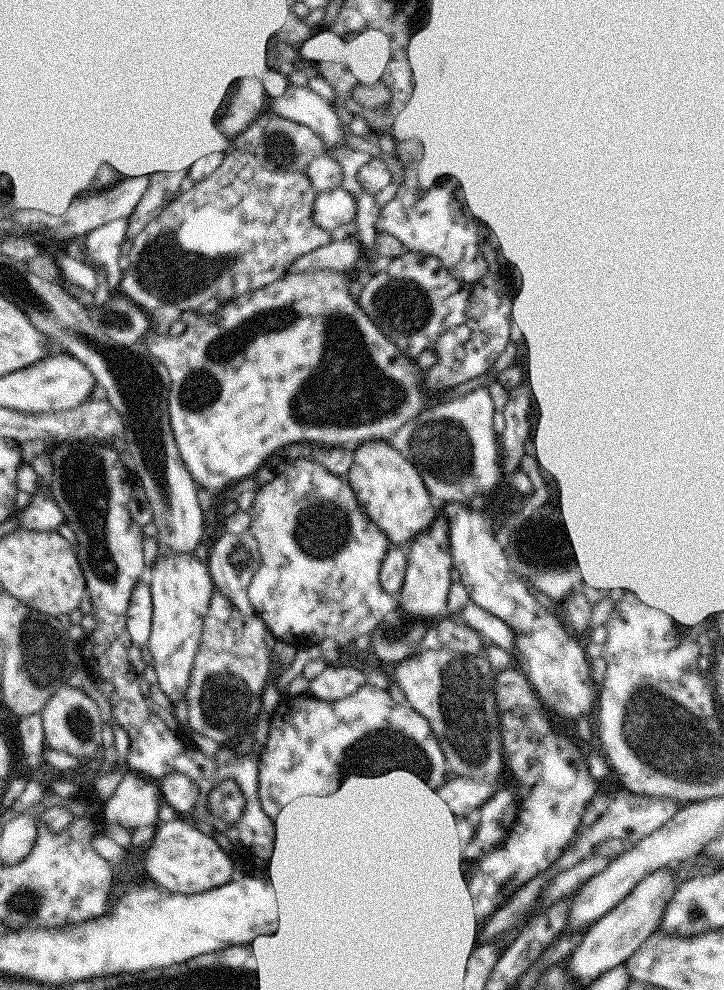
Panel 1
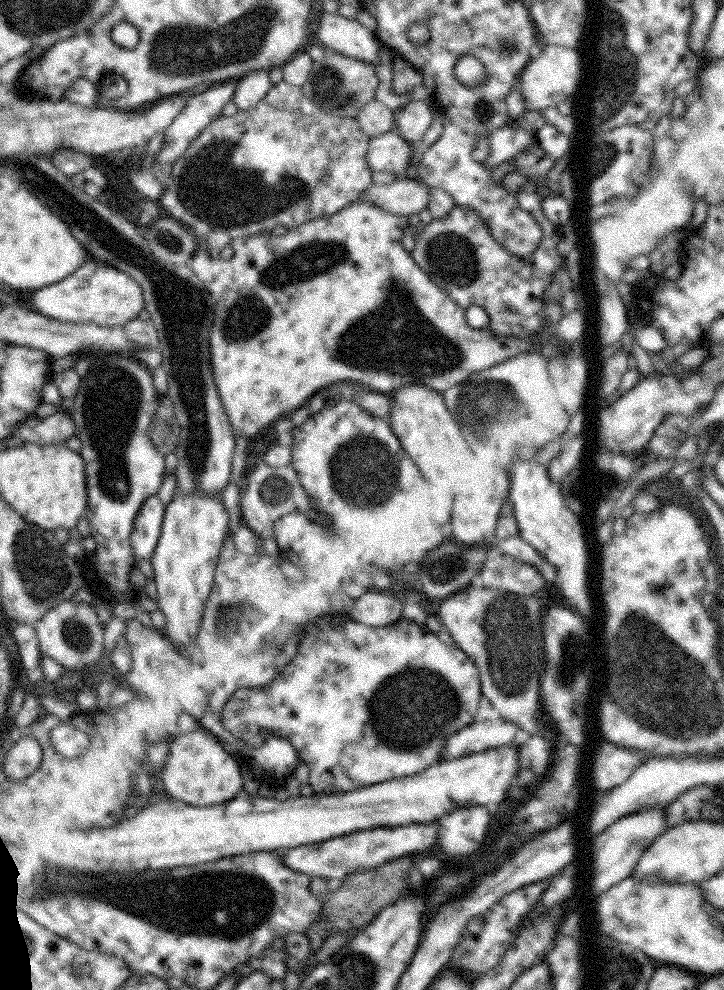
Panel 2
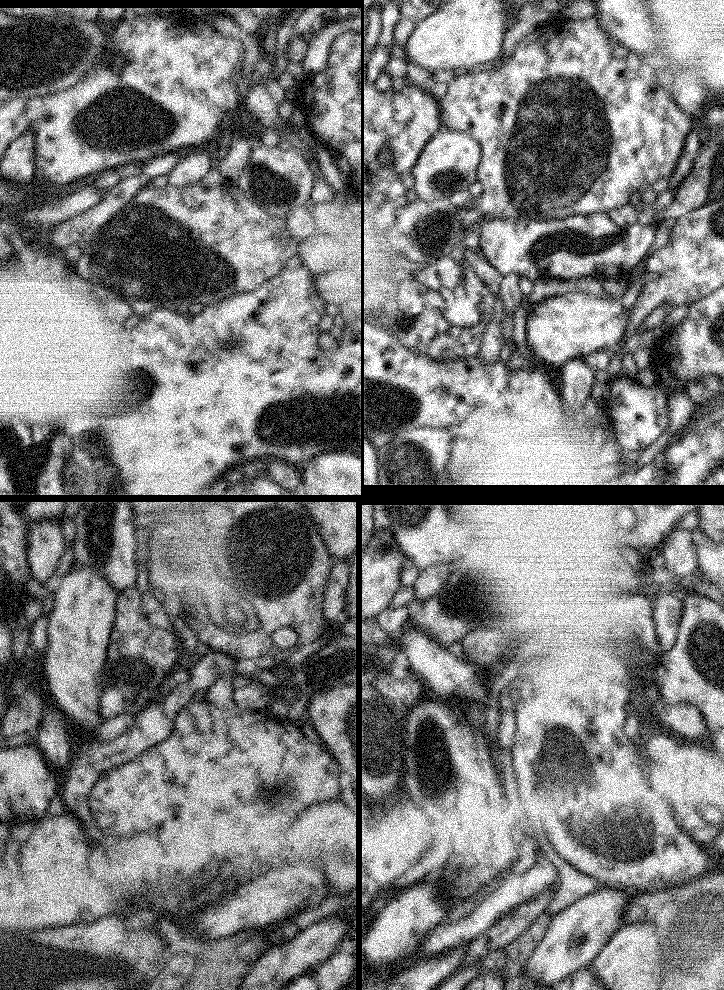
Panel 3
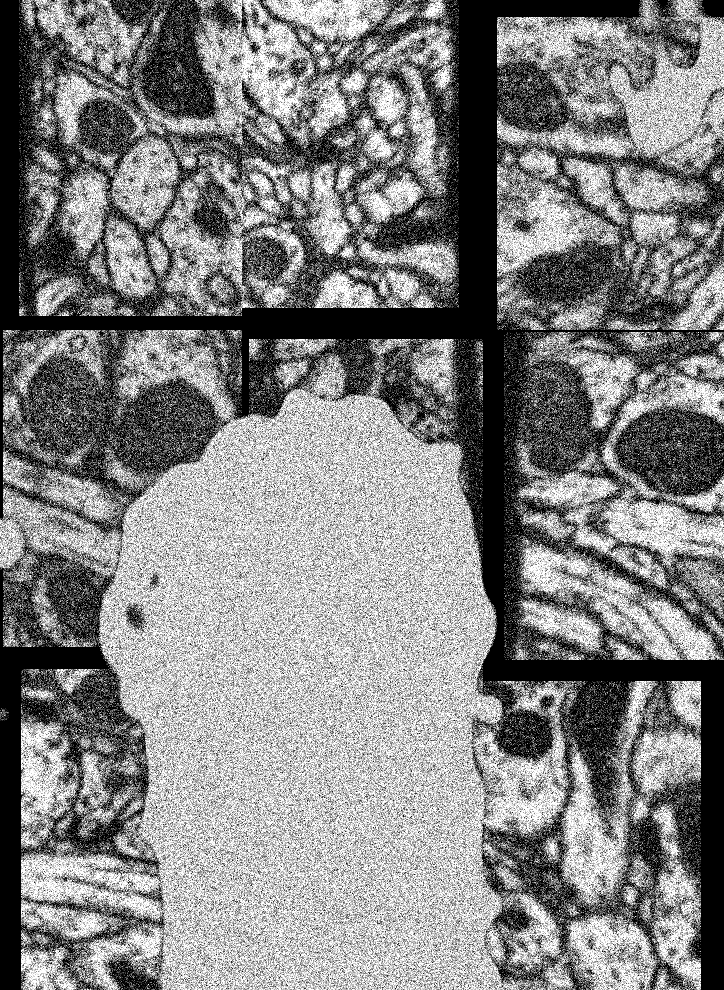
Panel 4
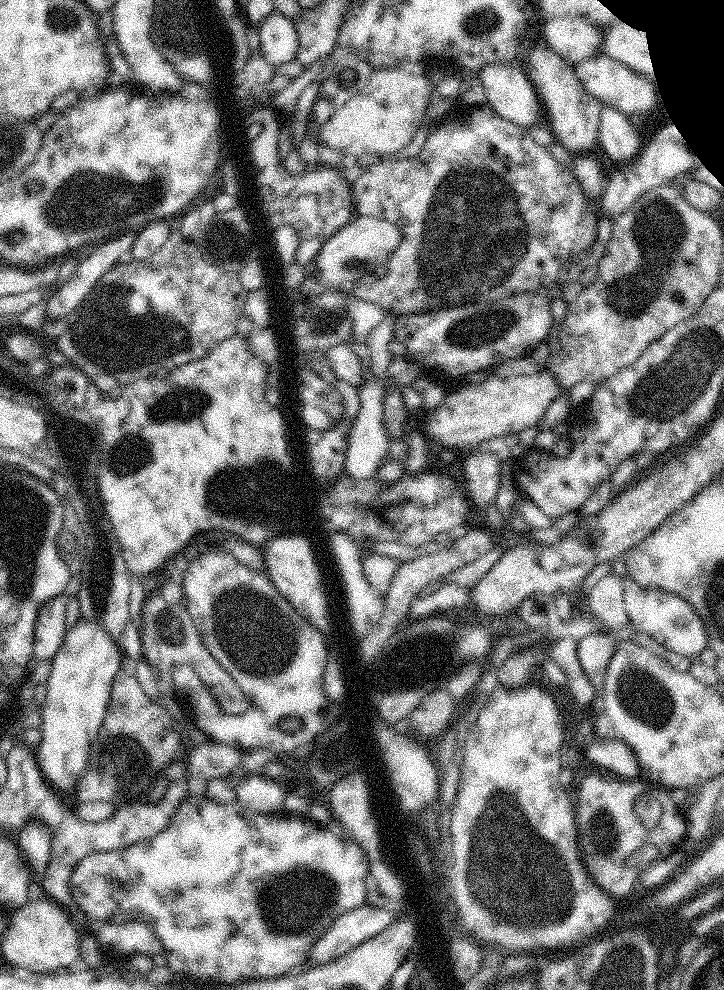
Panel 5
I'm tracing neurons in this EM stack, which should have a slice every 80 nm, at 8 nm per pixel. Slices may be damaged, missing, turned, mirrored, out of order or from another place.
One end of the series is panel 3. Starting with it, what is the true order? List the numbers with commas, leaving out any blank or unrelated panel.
3, 5, 2, 1, 4

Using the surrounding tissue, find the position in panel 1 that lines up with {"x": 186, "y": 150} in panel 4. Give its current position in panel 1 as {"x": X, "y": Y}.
{"x": 339, "y": 460}

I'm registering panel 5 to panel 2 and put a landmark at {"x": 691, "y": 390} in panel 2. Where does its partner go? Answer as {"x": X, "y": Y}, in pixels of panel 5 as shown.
{"x": 557, "y": 569}

